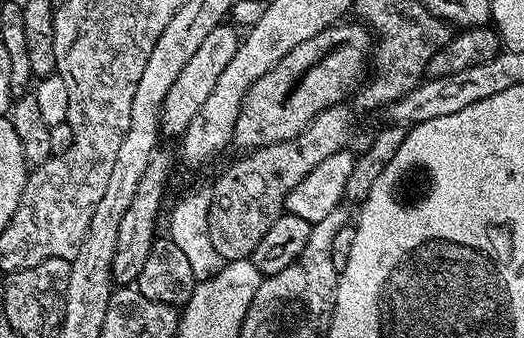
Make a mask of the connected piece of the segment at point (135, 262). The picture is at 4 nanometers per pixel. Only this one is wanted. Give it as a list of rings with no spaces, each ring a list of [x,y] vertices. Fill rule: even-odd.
[[[158,147],[153,153],[143,176],[139,179],[139,191],[135,191],[135,199],[131,199],[131,207],[127,207],[126,214],[119,221],[119,239],[115,247],[115,259],[113,260],[113,279],[118,286],[132,286],[139,279],[139,271],[147,263],[148,252],[151,251],[153,242],[156,240],[157,217],[165,197],[167,183],[175,165],[175,155]]]

